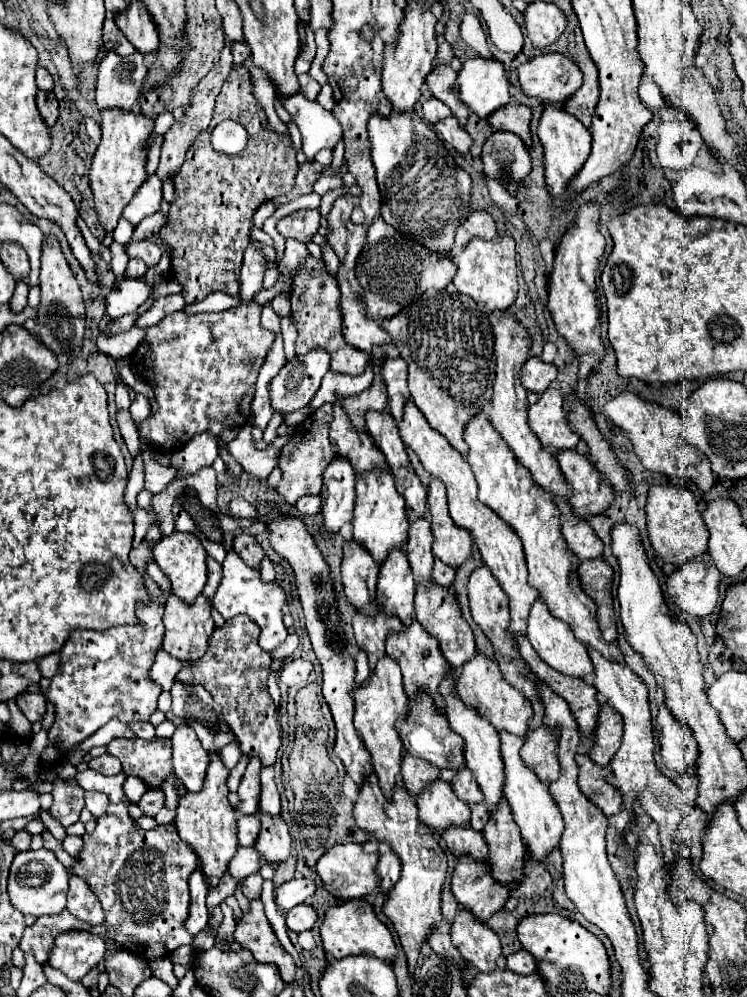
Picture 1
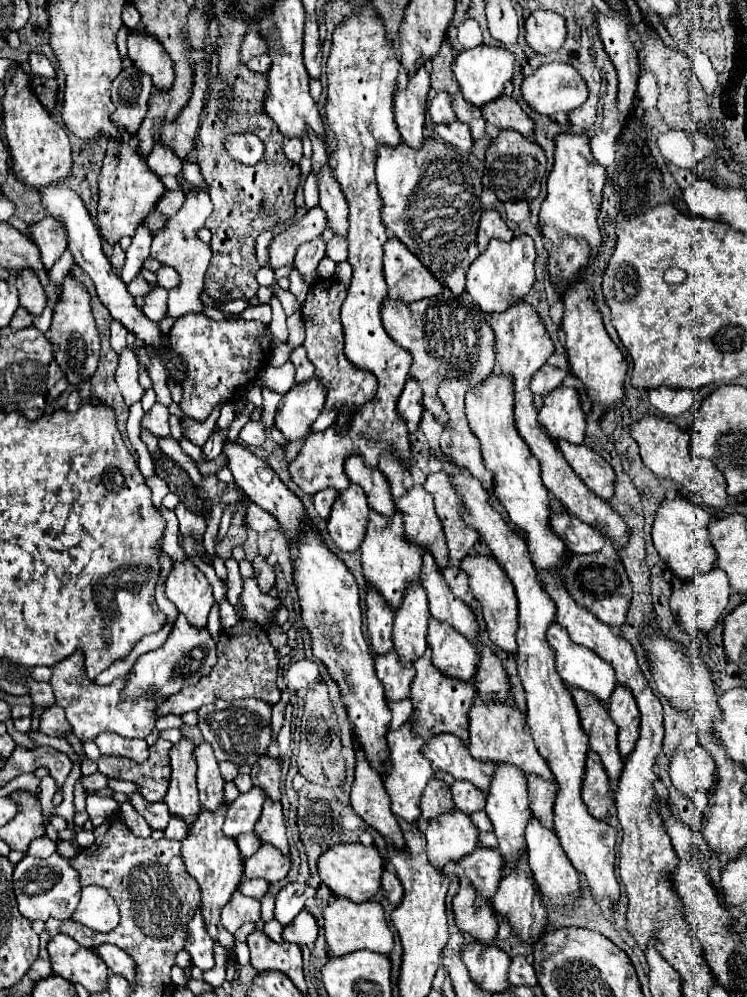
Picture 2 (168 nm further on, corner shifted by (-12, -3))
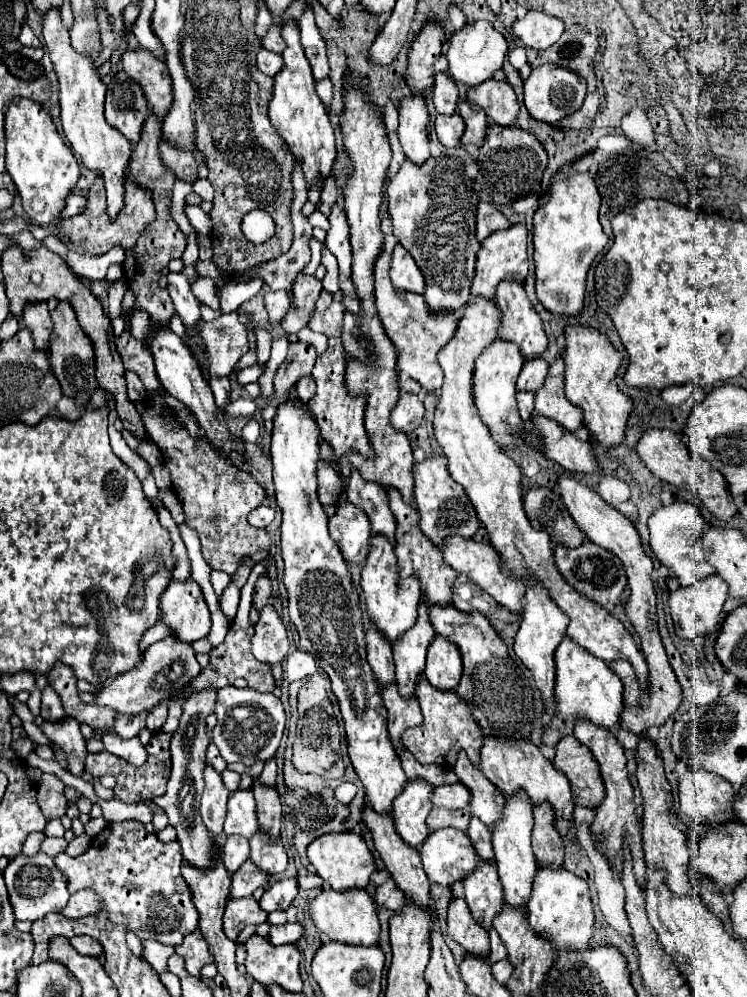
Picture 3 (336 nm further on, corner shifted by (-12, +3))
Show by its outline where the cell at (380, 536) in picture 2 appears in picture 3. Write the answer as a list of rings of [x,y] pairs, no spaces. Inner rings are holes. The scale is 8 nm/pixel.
[[[372,535],[370,539],[370,553],[366,559],[366,565],[362,567],[362,591],[366,599],[366,613],[374,627],[394,645],[402,633],[406,633],[418,615],[418,603],[420,603],[420,585],[418,581],[410,579],[404,581],[402,587],[398,587],[398,567],[394,557],[394,547],[388,543],[382,535]]]

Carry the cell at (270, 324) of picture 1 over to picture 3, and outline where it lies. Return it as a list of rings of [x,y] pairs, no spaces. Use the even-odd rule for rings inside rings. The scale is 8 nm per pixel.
[[[304,377],[298,381],[298,397],[302,403],[308,403],[316,393],[316,385],[314,385],[314,379],[312,377]]]

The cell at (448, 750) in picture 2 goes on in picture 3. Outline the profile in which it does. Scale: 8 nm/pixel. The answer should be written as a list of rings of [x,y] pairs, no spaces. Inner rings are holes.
[[[466,753],[458,755],[458,761],[454,765],[454,773],[458,775],[460,783],[468,787],[472,799],[470,799],[470,813],[478,817],[484,825],[492,827],[502,817],[502,805],[506,803],[504,795],[474,767]]]

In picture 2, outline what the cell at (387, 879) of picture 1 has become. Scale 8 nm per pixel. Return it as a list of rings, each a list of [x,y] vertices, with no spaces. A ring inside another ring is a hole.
[[[388,869],[384,871],[384,875],[382,875],[382,889],[386,891],[386,895],[388,895],[388,901],[390,901],[390,903],[398,905],[398,903],[402,901],[404,887],[402,887],[400,879],[396,877],[396,873],[392,873],[392,871],[388,871]]]

